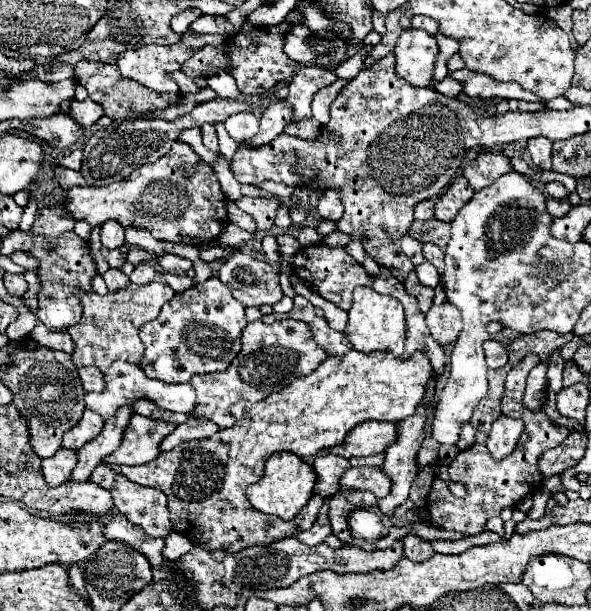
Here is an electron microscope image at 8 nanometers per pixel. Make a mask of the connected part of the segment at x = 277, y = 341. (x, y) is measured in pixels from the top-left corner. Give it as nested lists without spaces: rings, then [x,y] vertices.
[[[282,319],[272,325],[264,325],[262,321],[248,323],[242,333],[242,351],[226,371],[194,375],[190,379],[190,385],[194,385],[196,391],[196,407],[192,415],[198,419],[208,419],[220,429],[232,427],[236,421],[228,411],[232,403],[238,403],[240,399],[252,403],[262,401],[270,393],[290,385],[294,379],[310,375],[326,357],[326,351],[312,341],[308,325],[302,321]]]

